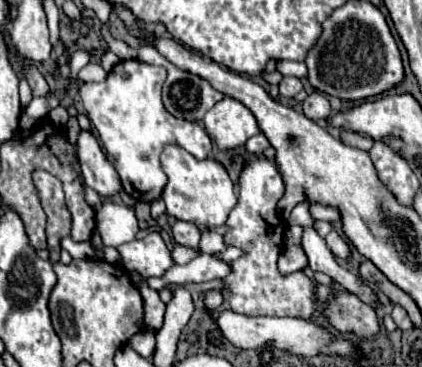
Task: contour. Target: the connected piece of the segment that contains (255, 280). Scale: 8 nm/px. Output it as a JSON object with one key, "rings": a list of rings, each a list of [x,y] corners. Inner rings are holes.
{"rings":[[[259,157],[243,167],[241,177],[239,177],[239,201],[227,219],[227,225],[231,227],[231,231],[225,233],[225,239],[229,245],[237,245],[245,251],[245,255],[241,259],[231,263],[233,273],[225,277],[227,285],[229,285],[229,303],[235,313],[243,313],[243,315],[301,315],[303,319],[309,319],[313,315],[313,293],[311,293],[313,281],[307,279],[301,271],[291,273],[287,277],[281,277],[277,271],[277,257],[283,249],[285,225],[279,219],[279,215],[275,213],[275,203],[281,199],[283,191],[285,191],[285,187],[283,187],[281,175],[275,169],[275,161]]]}

